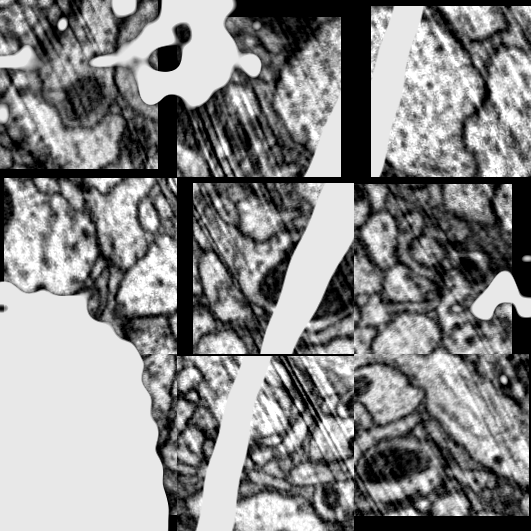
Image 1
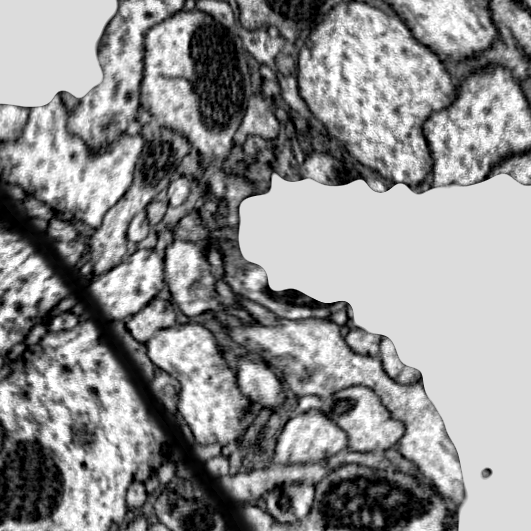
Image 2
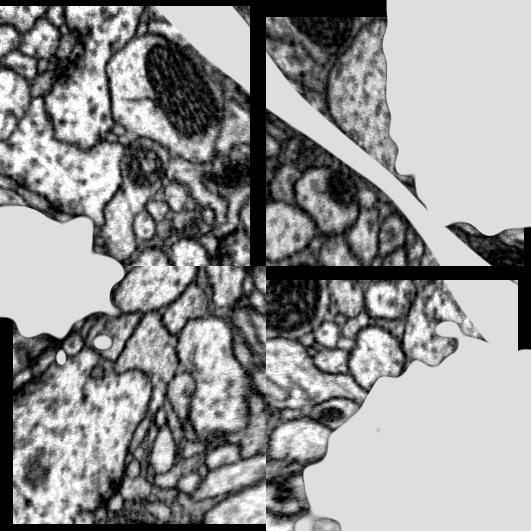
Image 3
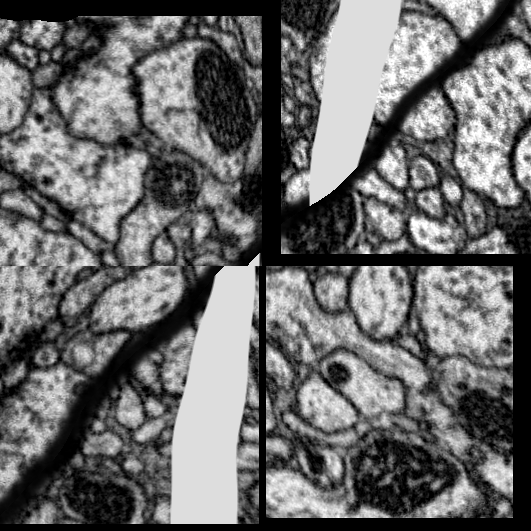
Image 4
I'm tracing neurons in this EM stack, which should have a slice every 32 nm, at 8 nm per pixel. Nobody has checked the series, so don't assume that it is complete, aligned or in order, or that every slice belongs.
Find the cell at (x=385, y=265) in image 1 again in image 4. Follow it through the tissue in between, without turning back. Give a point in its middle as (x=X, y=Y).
(x=392, y=167)

